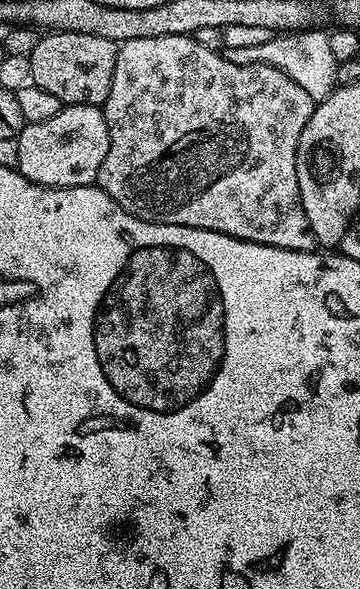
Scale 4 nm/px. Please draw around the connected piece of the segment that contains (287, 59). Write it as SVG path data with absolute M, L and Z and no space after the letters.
M197 28L194 34L197 44L202 44L204 48L221 51L225 60L229 64L261 64L277 68L293 80L293 84L298 84L300 88L305 88L309 96L315 103L320 103L328 98L335 88L335 77L339 63L333 60L333 52L329 48L329 33L326 29L316 28L313 30L297 30L294 32L279 32L274 36L267 36L264 42L251 42L248 46L227 46L223 47L224 31L217 28Z

